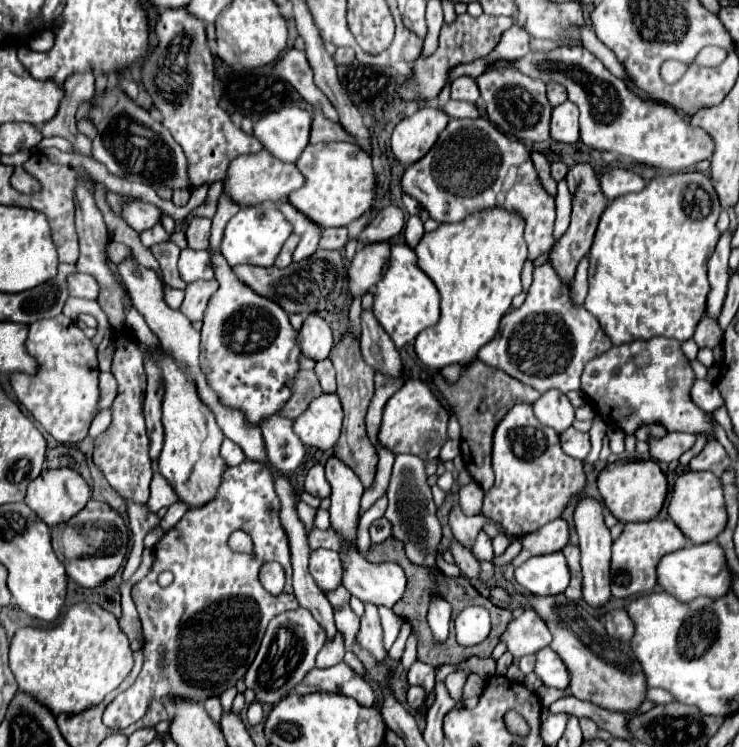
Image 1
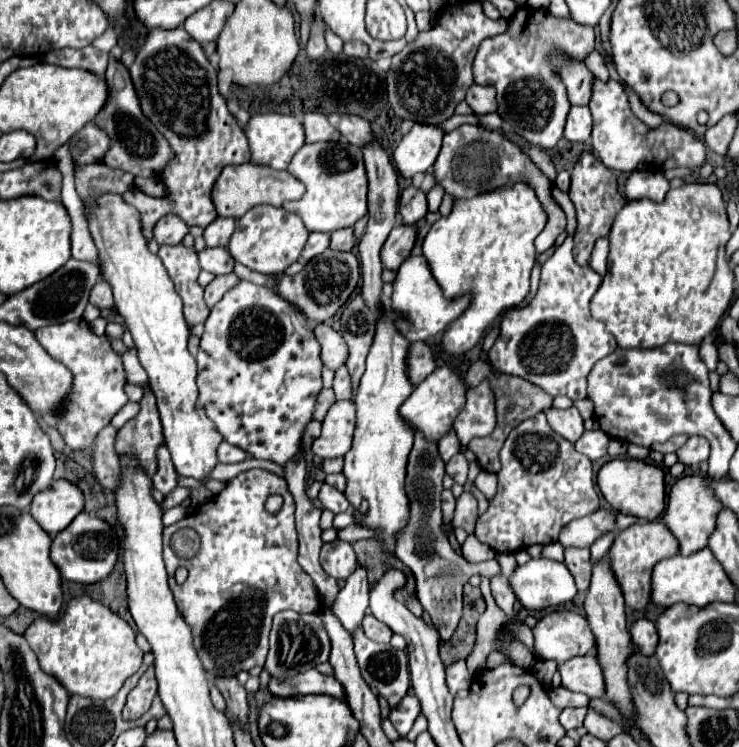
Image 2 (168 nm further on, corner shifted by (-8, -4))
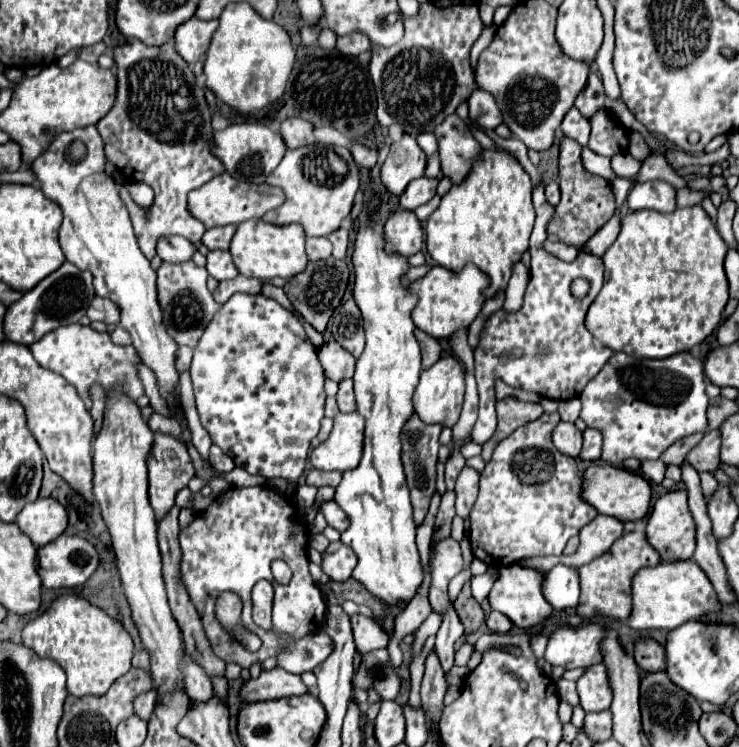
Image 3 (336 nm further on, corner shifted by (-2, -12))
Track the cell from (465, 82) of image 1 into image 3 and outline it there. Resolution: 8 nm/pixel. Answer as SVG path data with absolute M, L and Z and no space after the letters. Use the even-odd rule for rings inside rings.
M475 90L471 98L467 100L469 104L469 118L475 120L479 126L493 130L501 124L501 110L495 104L495 98L485 92L485 90Z

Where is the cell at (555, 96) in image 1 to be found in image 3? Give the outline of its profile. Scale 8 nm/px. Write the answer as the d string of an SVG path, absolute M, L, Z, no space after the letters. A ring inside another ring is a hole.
M589 74L585 88L575 98L575 108L585 118L591 118L599 108L603 108L603 98L605 98L605 90L601 84L601 78L597 74Z

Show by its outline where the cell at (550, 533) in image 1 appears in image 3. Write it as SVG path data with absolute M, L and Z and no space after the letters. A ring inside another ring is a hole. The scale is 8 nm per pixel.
M599 514L591 524L579 532L579 550L573 556L563 556L565 564L583 566L611 548L611 544L623 534L623 522L617 518Z

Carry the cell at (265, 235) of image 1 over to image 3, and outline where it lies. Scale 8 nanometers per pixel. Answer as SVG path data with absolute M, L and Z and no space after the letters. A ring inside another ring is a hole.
M261 218L255 220L245 220L243 224L237 226L237 232L231 240L229 248L233 262L243 276L253 276L259 280L269 280L275 276L281 278L291 278L299 272L305 270L307 266L307 256L305 256L305 234L299 224L289 224L289 226L275 226L267 224Z

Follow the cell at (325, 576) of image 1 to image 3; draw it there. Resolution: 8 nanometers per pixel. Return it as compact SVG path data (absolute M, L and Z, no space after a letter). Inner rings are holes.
M331 542L323 552L321 568L335 582L345 582L347 578L351 578L355 566L357 558L351 552L351 548L347 548L343 542Z

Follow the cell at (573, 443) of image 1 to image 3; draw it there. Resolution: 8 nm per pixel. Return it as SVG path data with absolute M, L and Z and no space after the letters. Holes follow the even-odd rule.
M587 428L583 432L583 450L579 454L581 460L589 460L589 462L597 462L601 458L601 432Z

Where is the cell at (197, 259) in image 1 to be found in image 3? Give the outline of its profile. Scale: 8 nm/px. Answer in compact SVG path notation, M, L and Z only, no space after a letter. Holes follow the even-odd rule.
M213 250L207 254L207 272L215 280L229 280L235 278L239 272L235 270L235 264L231 260L231 254L227 250Z

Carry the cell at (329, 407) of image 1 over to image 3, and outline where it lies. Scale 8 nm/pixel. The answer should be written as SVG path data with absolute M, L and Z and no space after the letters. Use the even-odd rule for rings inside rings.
M357 412L337 414L325 442L311 450L309 462L317 470L345 472L359 464L363 450L363 418Z

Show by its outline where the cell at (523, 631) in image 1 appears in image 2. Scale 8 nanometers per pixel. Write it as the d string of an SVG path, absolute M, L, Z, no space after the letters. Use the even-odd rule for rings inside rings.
M551 612L533 628L535 650L545 660L563 664L595 650L595 636L585 616L577 612Z

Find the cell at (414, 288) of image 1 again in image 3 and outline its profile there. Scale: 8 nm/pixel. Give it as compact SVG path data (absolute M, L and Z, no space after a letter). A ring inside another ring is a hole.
M467 264L461 272L453 274L445 268L433 266L423 278L409 284L411 294L415 294L419 300L411 312L411 318L419 330L433 338L449 338L461 328L469 328L469 324L479 314L485 298L483 288L487 288L489 280L479 272L479 268L473 268L473 264Z

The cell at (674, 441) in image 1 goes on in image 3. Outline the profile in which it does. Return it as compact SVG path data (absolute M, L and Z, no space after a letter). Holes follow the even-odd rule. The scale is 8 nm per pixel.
M709 430L703 440L687 454L687 464L691 464L697 472L715 472L719 464L719 446L721 446L721 434L719 430Z

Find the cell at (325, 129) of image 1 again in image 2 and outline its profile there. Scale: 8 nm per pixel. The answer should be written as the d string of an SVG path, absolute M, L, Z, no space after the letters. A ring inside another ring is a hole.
M305 112L303 114L305 142L323 142L323 140L339 140L339 130L333 128L325 114Z

